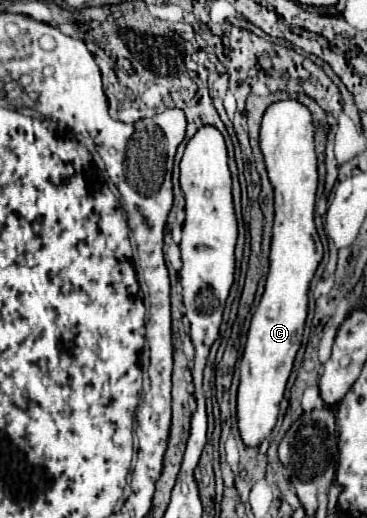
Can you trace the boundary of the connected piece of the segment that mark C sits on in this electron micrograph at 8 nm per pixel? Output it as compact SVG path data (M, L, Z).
M297 100L271 104L261 122L259 144L265 156L269 180L275 188L275 224L265 292L251 318L247 344L239 364L241 378L237 392L237 424L247 446L259 446L277 422L279 402L283 400L285 386L293 370L293 360L301 346L309 286L323 258L323 248L319 250L317 246L317 228L313 222L317 158L309 110Z

